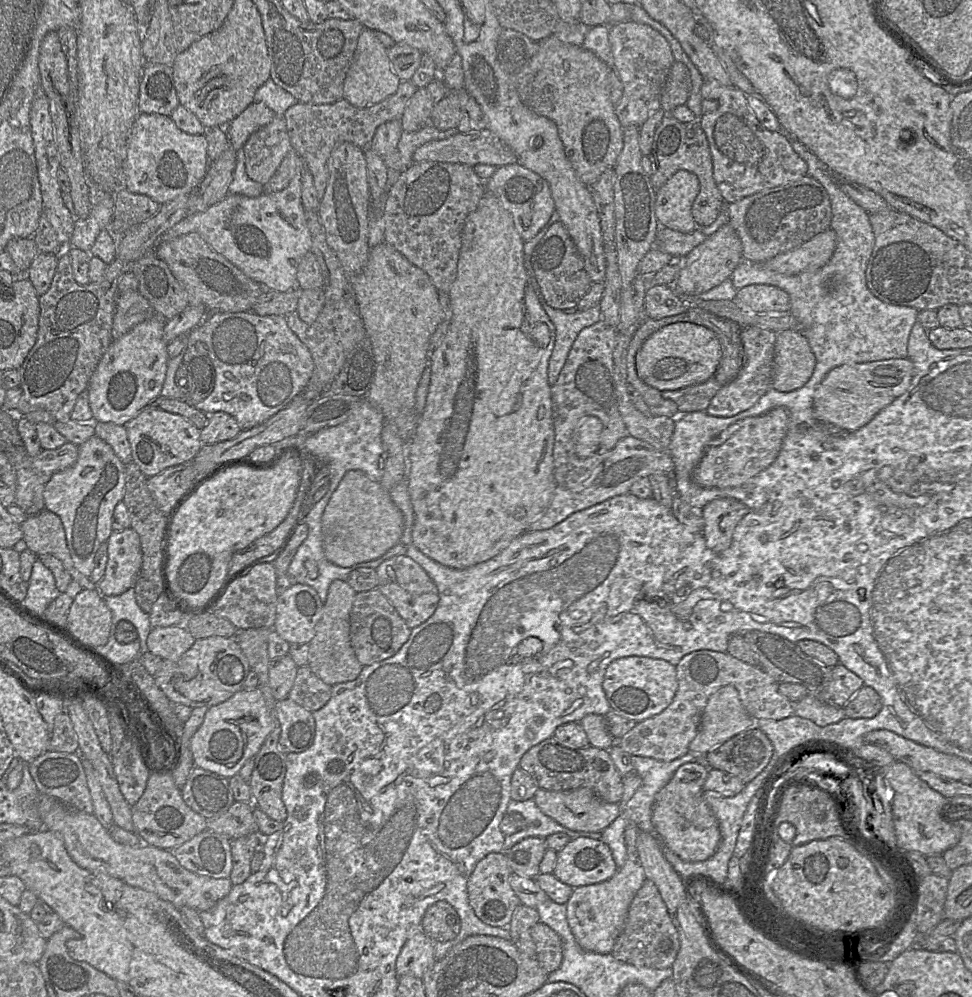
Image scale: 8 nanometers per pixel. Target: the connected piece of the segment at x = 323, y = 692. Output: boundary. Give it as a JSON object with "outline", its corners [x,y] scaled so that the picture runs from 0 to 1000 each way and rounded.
{"outline":[[[317,668],[307,669],[295,700],[319,714],[331,710],[341,699],[342,688],[327,680]]]}

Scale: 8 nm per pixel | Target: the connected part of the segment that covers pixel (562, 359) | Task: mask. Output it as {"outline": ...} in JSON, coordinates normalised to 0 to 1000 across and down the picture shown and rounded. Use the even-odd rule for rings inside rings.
{"outline":[[[558,297],[556,303],[572,330],[571,345],[564,365],[564,383],[569,387],[582,363],[585,352],[599,330],[618,321],[616,305],[602,312],[583,315],[565,307]]]}

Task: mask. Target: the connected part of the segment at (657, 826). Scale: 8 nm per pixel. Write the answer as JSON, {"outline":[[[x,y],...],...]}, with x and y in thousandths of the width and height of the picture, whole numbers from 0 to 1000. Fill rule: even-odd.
{"outline":[[[719,765],[701,767],[688,785],[675,797],[671,808],[674,837],[683,848],[705,865],[720,865],[733,860],[742,845],[737,818],[723,801],[723,787],[728,771]]]}

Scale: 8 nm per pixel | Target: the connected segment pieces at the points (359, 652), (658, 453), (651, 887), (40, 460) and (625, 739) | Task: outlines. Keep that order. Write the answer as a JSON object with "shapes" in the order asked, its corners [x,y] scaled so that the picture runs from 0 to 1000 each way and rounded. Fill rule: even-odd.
{"shapes":[[[[388,590],[366,595],[360,615],[360,643],[372,668],[380,668],[406,657],[420,642],[422,635],[423,631]]],[[[650,437],[638,440],[632,449],[619,456],[620,463],[613,468],[613,477],[610,483],[599,492],[588,492],[573,486],[563,512],[543,528],[542,533],[568,530],[592,514],[609,509],[630,498],[644,495],[657,479],[675,475],[686,477],[693,475],[693,463],[688,453],[677,451],[670,445]]],[[[664,883],[648,906],[643,927],[629,957],[637,964],[655,970],[690,971],[700,951],[698,934],[692,927],[675,888]]],[[[68,443],[59,450],[43,451],[38,457],[28,456],[25,462],[47,486],[51,479],[59,473],[73,468],[80,459],[80,447],[73,443]]],[[[710,654],[694,669],[698,690],[688,708],[678,716],[654,725],[634,743],[649,758],[669,759],[679,763],[692,763],[704,758],[717,737],[728,700],[747,687],[758,691],[763,708],[776,722],[803,722],[817,716],[817,705],[800,693],[800,684],[782,668],[759,662],[748,654]]]]}

